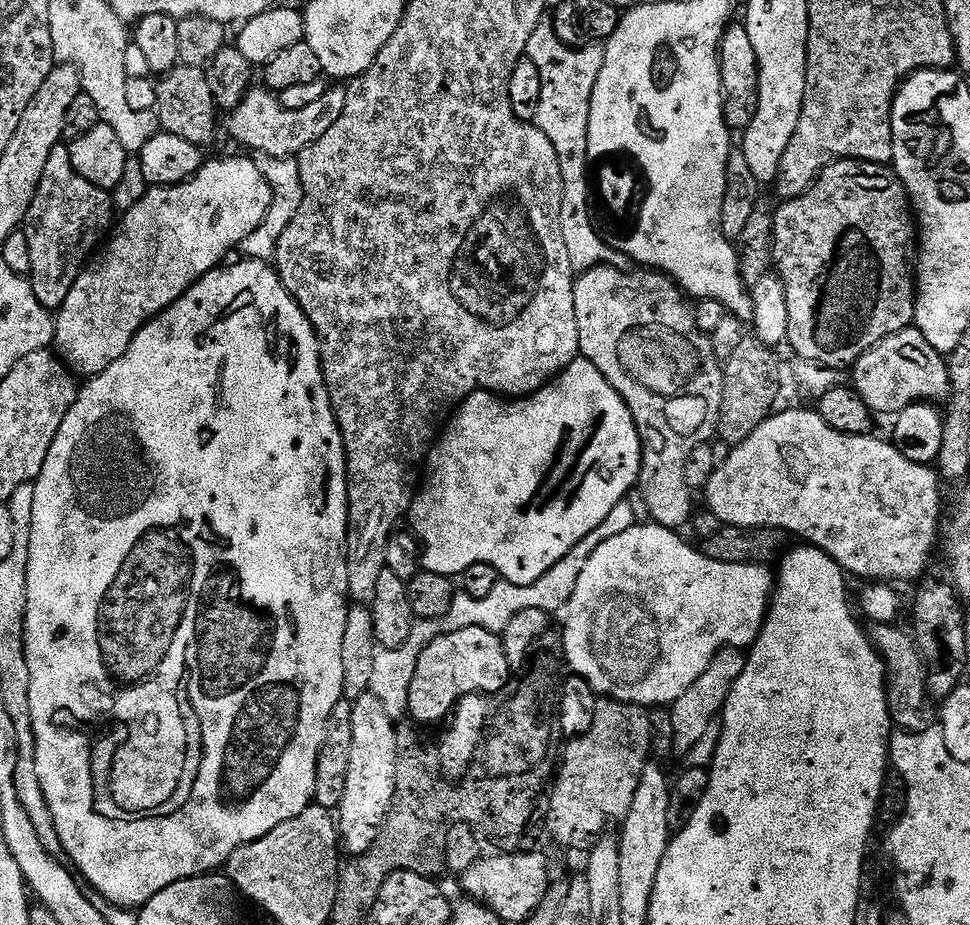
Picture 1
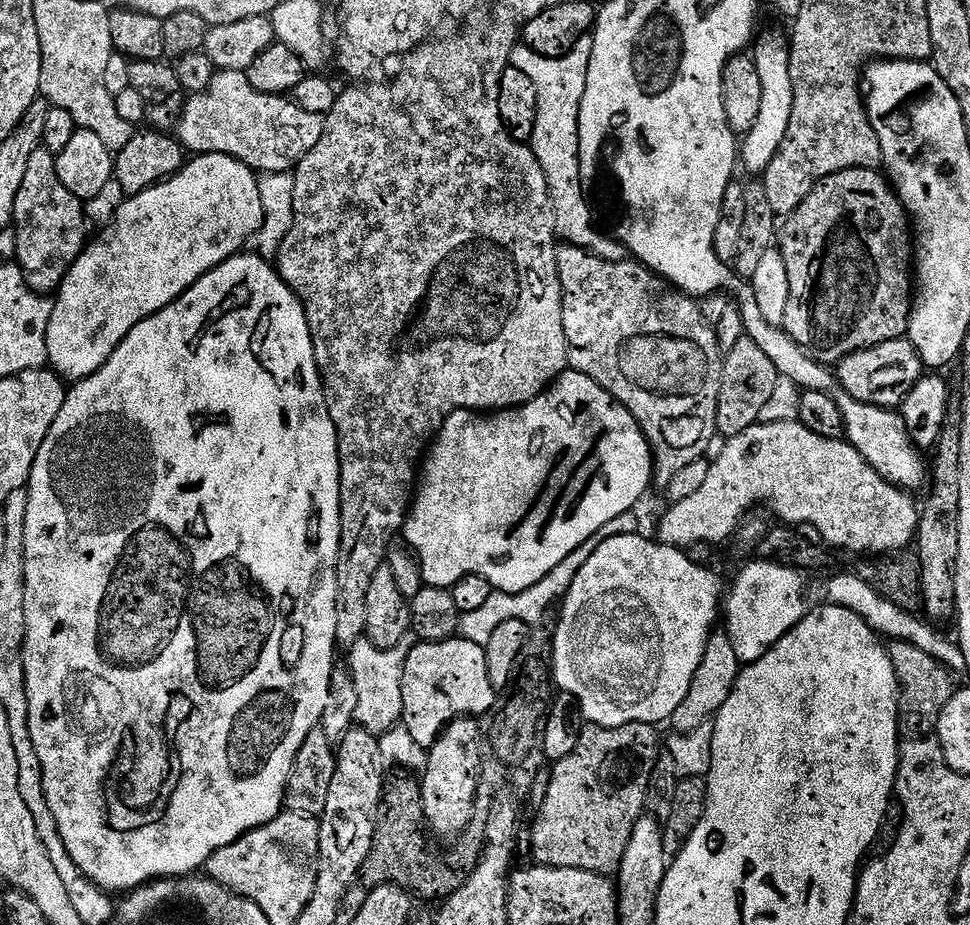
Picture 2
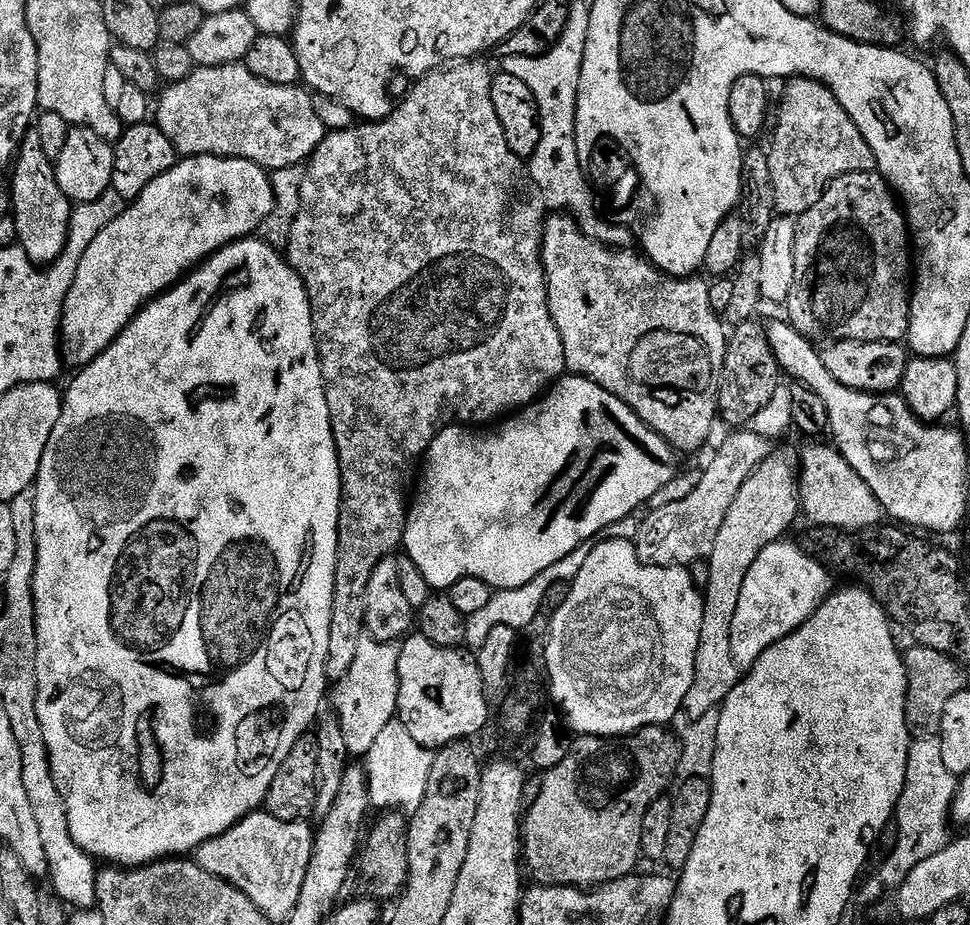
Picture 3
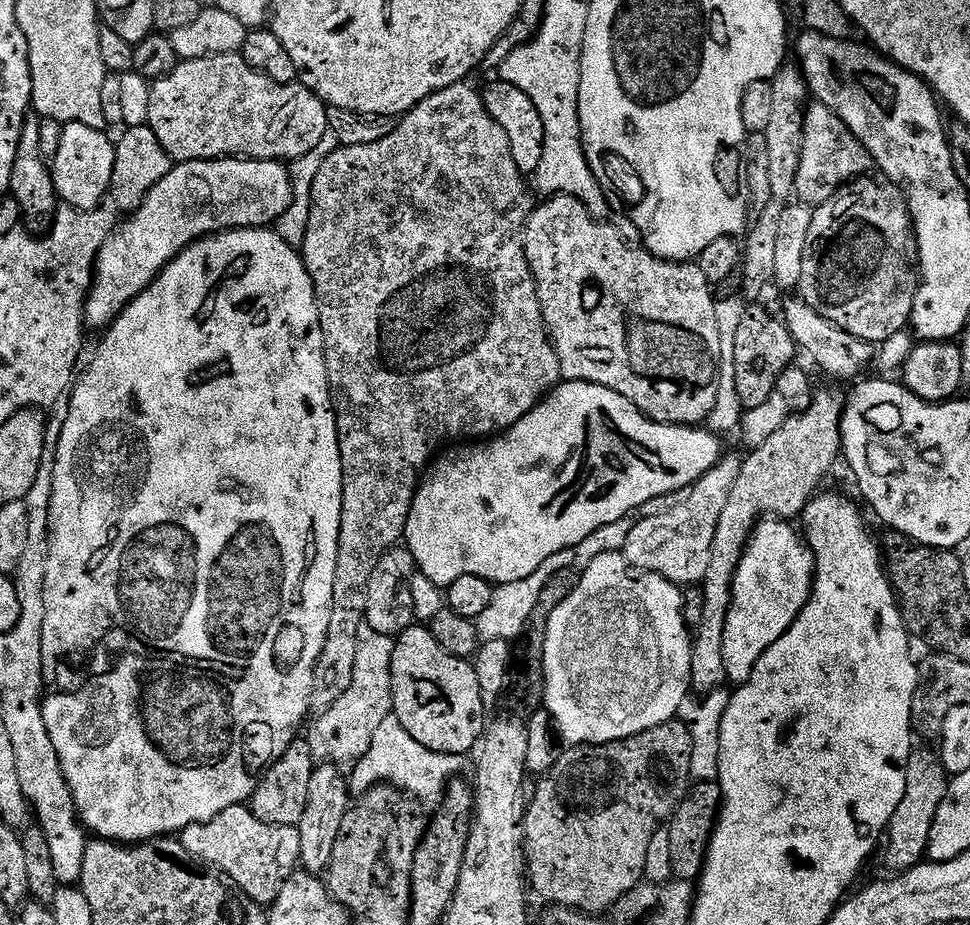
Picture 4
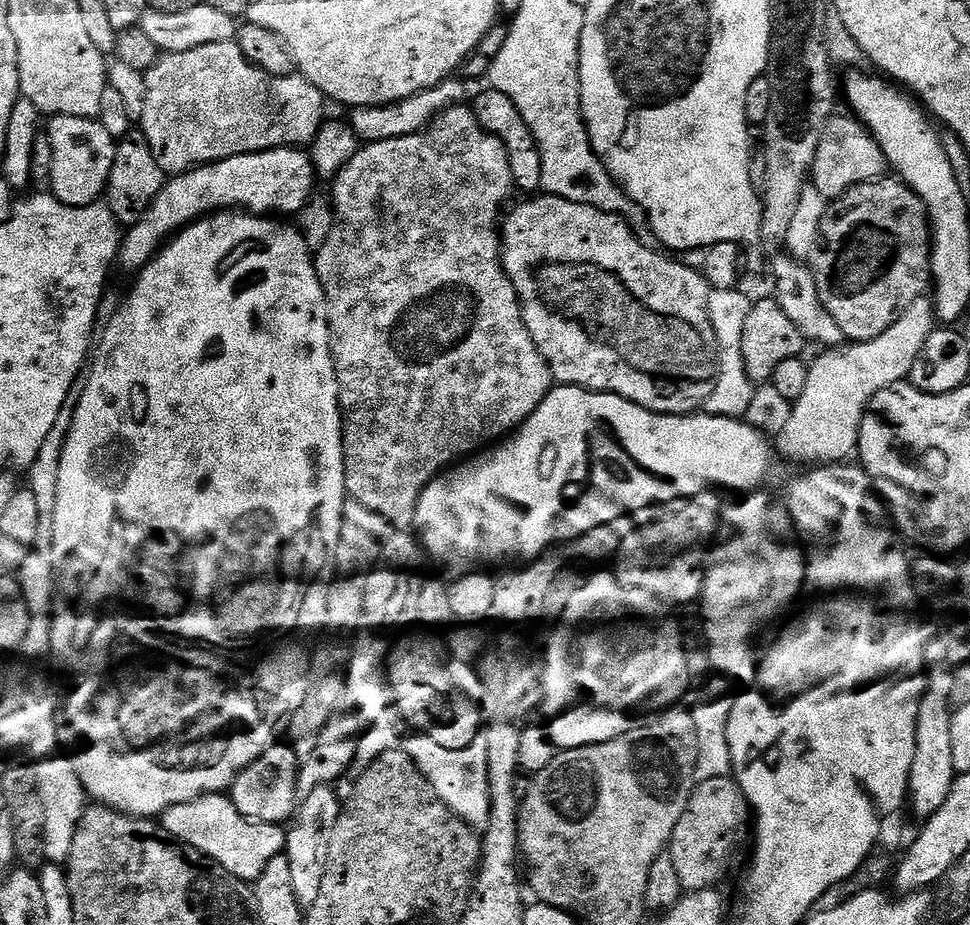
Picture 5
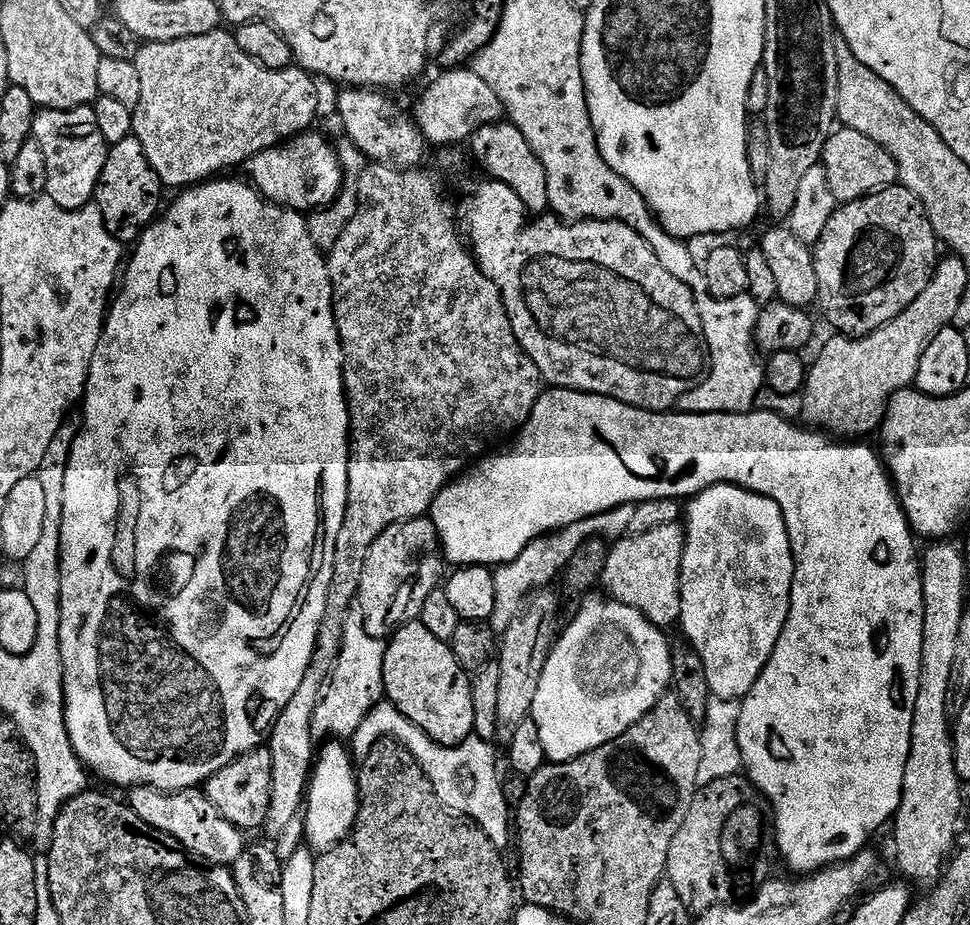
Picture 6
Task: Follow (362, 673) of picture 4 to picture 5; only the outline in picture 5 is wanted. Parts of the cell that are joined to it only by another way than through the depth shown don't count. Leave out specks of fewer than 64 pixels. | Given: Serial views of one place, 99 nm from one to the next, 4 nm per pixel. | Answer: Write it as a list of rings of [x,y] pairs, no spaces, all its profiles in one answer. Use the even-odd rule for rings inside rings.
[[[366,632],[360,637],[354,650],[352,649],[346,666],[345,677],[345,708],[332,716],[319,736],[318,746],[314,754],[307,757],[300,770],[298,792],[301,797],[308,796],[315,787],[331,785],[352,764],[356,756],[356,746],[352,738],[360,732],[368,731],[380,722],[386,715],[386,710],[393,705],[392,688],[387,680],[387,664],[389,649],[377,635]]]

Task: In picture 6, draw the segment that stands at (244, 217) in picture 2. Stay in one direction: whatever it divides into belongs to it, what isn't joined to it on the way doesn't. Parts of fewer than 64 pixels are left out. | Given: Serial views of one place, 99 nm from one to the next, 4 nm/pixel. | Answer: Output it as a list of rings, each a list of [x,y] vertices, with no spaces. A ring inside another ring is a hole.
[[[316,130],[302,132],[283,144],[275,144],[272,148],[254,154],[254,158],[247,161],[246,168],[249,176],[247,179],[264,199],[280,204],[283,208],[293,208],[295,212],[301,214],[307,214],[331,204],[339,196],[344,185],[344,171],[340,166],[337,149],[332,144],[328,145],[327,138],[319,136]]]

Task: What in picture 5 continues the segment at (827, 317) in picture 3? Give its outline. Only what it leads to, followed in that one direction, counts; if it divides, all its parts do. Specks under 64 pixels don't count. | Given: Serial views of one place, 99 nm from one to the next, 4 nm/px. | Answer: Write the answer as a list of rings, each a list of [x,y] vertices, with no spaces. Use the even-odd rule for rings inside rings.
[[[899,178],[888,179],[871,180],[865,184],[854,186],[845,196],[841,196],[839,200],[829,207],[820,227],[819,245],[810,261],[814,282],[818,282],[818,298],[822,298],[822,306],[826,306],[826,310],[830,310],[830,318],[834,318],[834,322],[838,326],[842,326],[845,337],[852,342],[878,338],[878,334],[890,330],[890,326],[894,326],[894,322],[898,322],[898,318],[904,311],[920,296],[925,295],[932,284],[932,230],[928,223],[926,206],[922,202],[920,195],[913,188],[908,187],[903,180]]]

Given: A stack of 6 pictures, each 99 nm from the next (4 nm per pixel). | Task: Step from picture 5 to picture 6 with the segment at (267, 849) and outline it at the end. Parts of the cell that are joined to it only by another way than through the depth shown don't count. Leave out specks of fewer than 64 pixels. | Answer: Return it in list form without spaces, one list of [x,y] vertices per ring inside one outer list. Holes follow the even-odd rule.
[[[136,786],[129,792],[132,793],[126,796],[127,803],[134,810],[134,814],[138,814],[142,822],[146,822],[146,826],[154,826],[154,830],[168,832],[194,854],[215,864],[232,866],[244,853],[245,833],[226,822],[218,806],[214,806],[214,802],[210,802],[208,795],[199,787],[168,791],[151,786]]]

